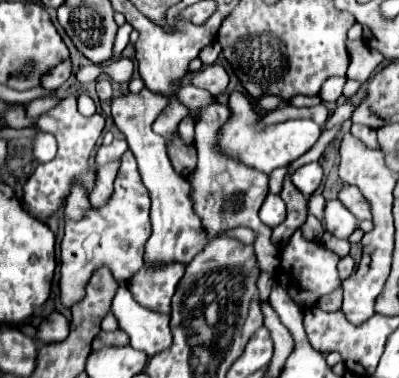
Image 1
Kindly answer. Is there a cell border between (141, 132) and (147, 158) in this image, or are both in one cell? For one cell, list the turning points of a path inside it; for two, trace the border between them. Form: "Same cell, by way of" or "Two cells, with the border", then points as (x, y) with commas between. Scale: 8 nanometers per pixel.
Same cell, by way of (138, 145)

